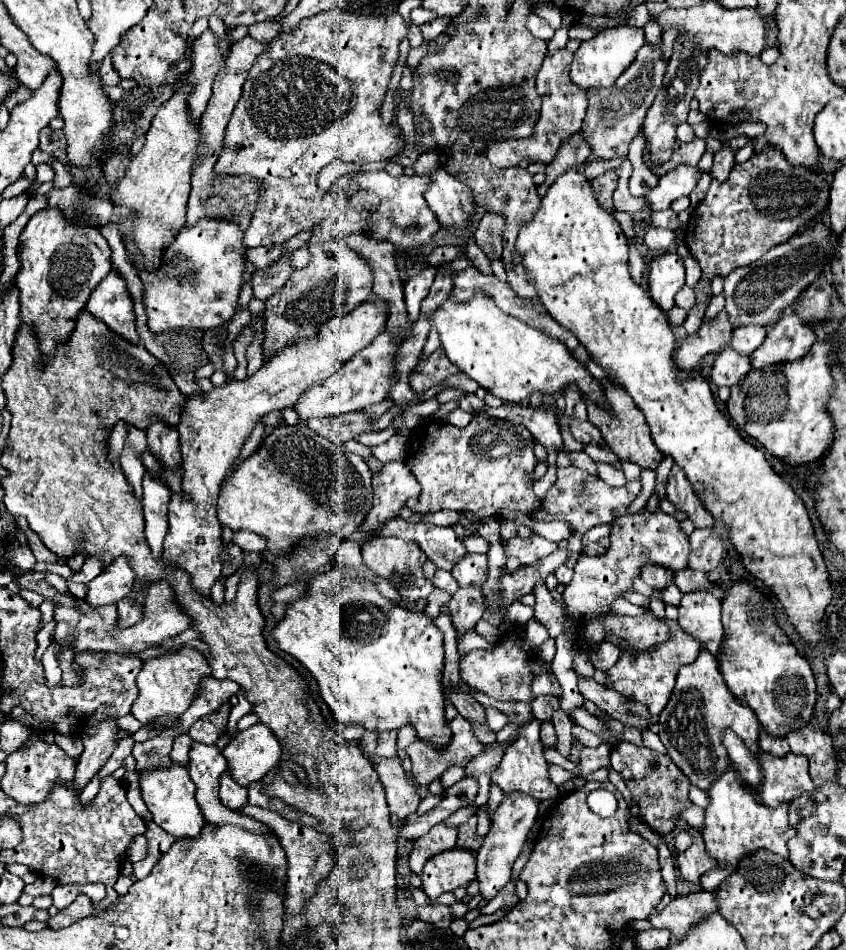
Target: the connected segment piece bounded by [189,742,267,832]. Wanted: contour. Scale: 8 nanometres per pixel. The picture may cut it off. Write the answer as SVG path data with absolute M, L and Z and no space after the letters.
M193 742L191 752L189 752L189 776L193 778L193 782L197 786L197 802L201 806L201 812L203 812L205 820L209 824L217 824L217 826L221 826L221 824L237 824L237 826L241 826L245 830L251 830L251 832L265 832L267 830L265 824L261 824L261 822L257 822L257 820L253 820L249 816L243 816L239 812L233 812L233 810L225 808L219 802L219 796L217 796L217 792L219 792L217 780L219 780L221 772L225 772L225 770L227 770L227 760L221 754L221 748L219 746L207 746L207 744Z

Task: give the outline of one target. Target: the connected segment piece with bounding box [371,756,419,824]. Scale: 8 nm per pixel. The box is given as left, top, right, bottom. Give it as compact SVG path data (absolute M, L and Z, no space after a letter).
M373 756L371 758L379 780L385 788L387 794L387 804L391 810L391 820L397 824L405 820L411 812L417 810L419 804L419 794L413 778L407 776L407 772L401 766L401 760L395 758L383 758L383 756Z

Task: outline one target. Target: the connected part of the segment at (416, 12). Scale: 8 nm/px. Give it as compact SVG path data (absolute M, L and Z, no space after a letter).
M421 6L411 10L411 22L413 22L413 24L417 24L417 26L427 24L427 22L431 22L433 18L437 18L437 14L435 14L435 12L429 12L429 10L421 8Z

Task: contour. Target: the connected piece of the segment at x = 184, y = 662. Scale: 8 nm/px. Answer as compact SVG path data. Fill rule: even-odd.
M177 648L177 650L165 652L157 658L145 660L143 668L137 676L139 696L131 708L131 714L143 724L153 722L159 716L163 716L163 718L181 716L189 708L189 704L197 692L199 680L203 676L207 676L209 672L211 672L211 668L209 668L207 658L195 648Z

